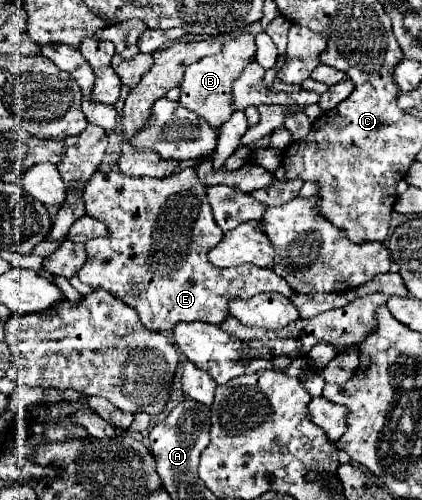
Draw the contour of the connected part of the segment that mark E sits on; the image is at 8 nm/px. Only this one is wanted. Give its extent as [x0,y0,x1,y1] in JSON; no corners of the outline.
[78,168,292,332]

